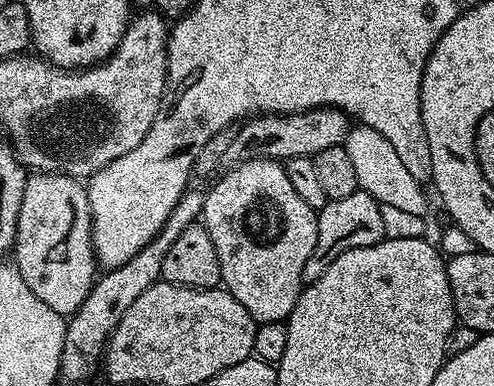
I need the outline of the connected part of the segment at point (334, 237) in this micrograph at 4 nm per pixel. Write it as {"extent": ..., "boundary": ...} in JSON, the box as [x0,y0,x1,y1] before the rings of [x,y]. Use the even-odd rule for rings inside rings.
{"extent":[302,191,385,285],"boundary":[[[363,191],[328,201],[326,207],[319,209],[316,215],[318,239],[314,243],[314,251],[310,251],[310,259],[306,259],[306,267],[302,267],[304,285],[317,281],[322,271],[326,271],[326,267],[330,267],[334,259],[338,259],[338,255],[358,247],[370,247],[385,240],[379,209],[379,203]]]}

